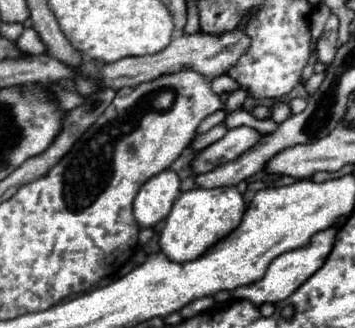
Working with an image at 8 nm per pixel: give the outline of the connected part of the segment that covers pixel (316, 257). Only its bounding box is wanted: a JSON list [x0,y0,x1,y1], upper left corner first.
[231,228,337,306]

